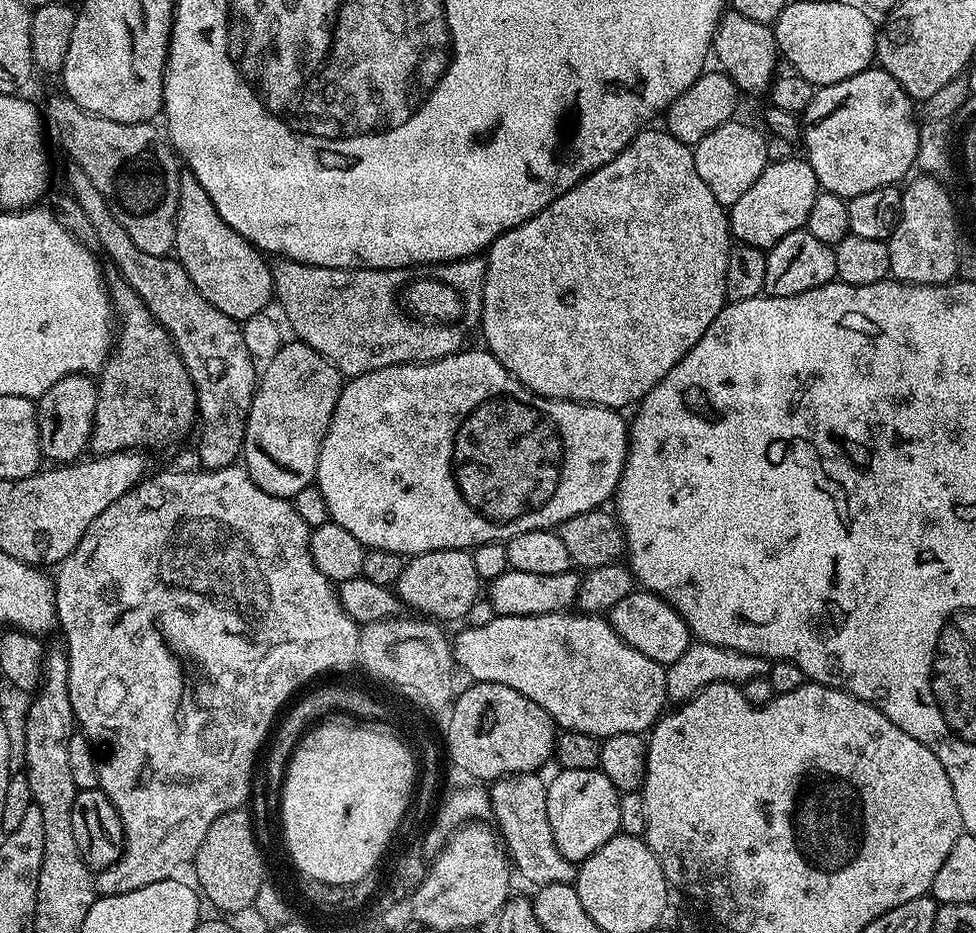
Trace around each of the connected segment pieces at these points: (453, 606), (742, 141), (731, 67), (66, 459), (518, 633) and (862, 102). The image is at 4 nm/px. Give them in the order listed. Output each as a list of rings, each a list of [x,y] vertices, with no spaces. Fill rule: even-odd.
[[[462,548],[434,550],[421,556],[411,557],[405,563],[402,574],[396,579],[394,591],[403,607],[413,608],[413,613],[436,622],[463,621],[476,600],[481,599],[482,581],[474,570],[471,551]]]
[[[729,122],[718,126],[702,142],[694,145],[694,166],[698,166],[698,174],[706,186],[710,186],[710,194],[718,198],[718,202],[730,206],[758,182],[758,174],[770,163],[766,154],[766,140],[759,136],[748,124]]]
[[[731,10],[725,11],[724,15],[720,17],[712,39],[711,55],[720,63],[717,64],[719,71],[725,72],[741,93],[767,93],[778,72],[775,31],[762,22],[754,22],[754,18],[746,18],[746,14],[738,14]]]
[[[91,375],[67,376],[54,382],[46,394],[39,396],[36,417],[40,451],[45,461],[56,466],[67,466],[77,463],[89,451],[96,413],[96,386],[97,381]]]
[[[571,611],[537,616],[495,615],[486,626],[461,627],[452,644],[455,663],[473,681],[510,686],[510,690],[518,690],[530,702],[538,702],[561,729],[597,738],[647,733],[669,703],[665,665],[646,658],[646,654],[638,654],[634,646],[622,642],[603,615],[572,615]]]
[[[873,66],[854,74],[854,78],[825,84],[813,91],[810,106],[802,113],[803,155],[814,170],[817,185],[823,191],[851,198],[866,194],[866,190],[899,185],[909,175],[907,172],[913,171],[918,154],[920,127],[912,97],[904,93],[900,83],[890,73],[879,66]]]

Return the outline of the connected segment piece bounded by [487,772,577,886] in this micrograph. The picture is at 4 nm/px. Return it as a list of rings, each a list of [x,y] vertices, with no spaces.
[[[519,772],[502,776],[487,789],[490,816],[510,855],[511,867],[531,886],[576,883],[577,865],[562,858],[550,830],[550,814],[546,814],[548,786],[545,777],[536,772]]]

